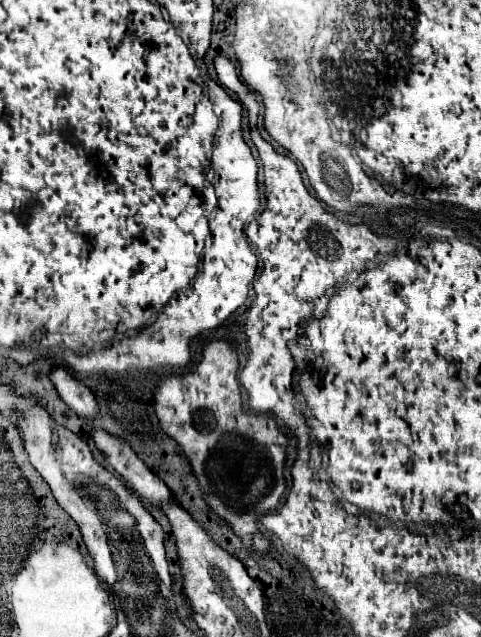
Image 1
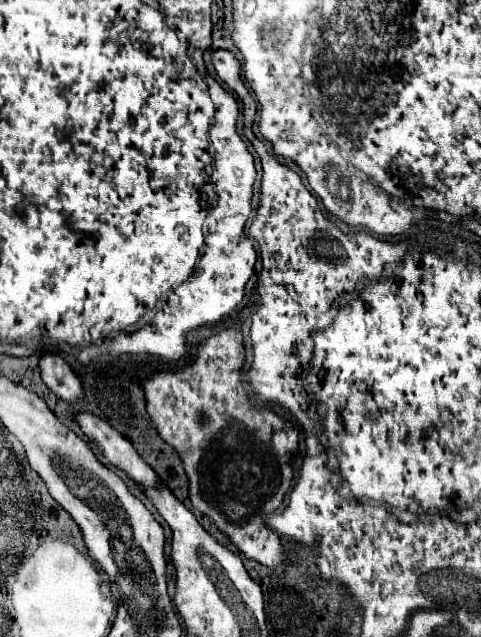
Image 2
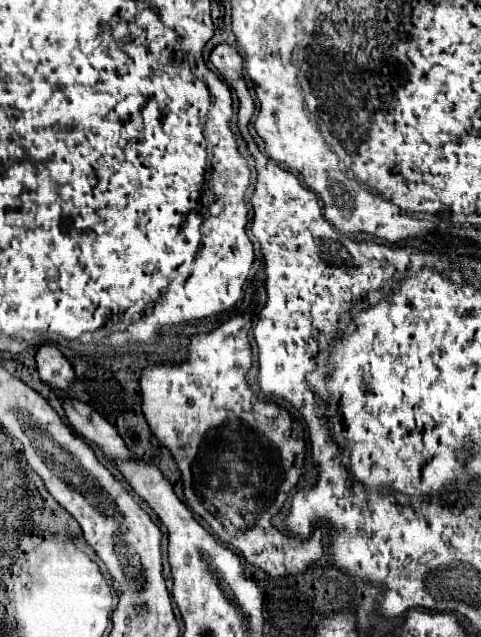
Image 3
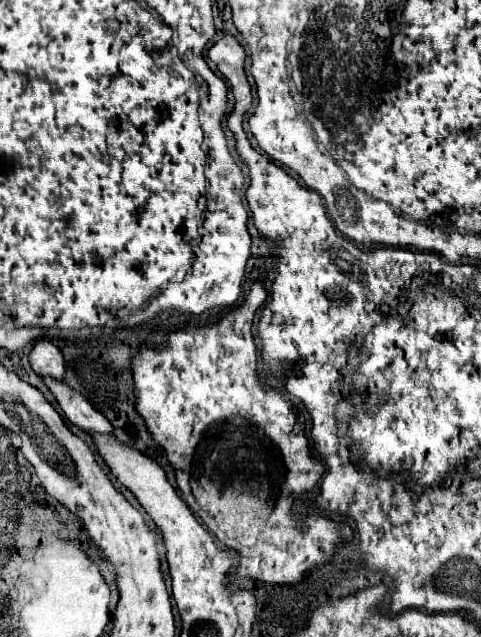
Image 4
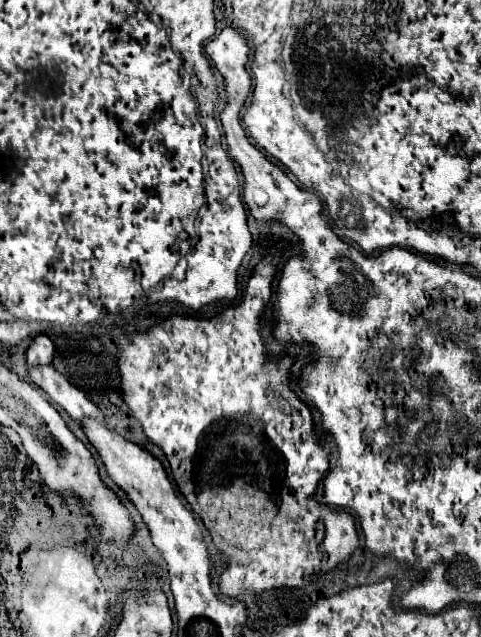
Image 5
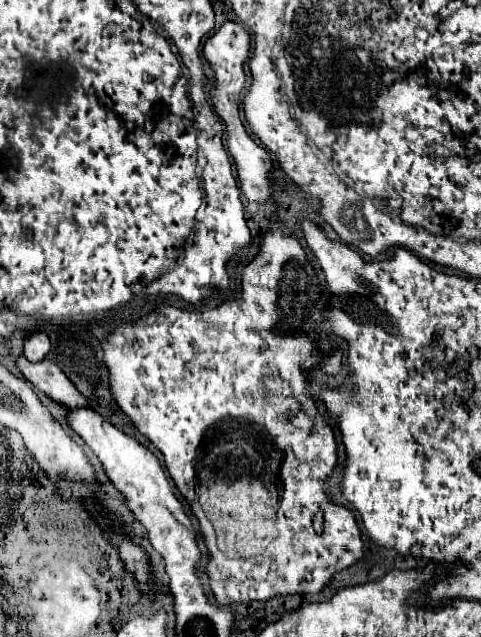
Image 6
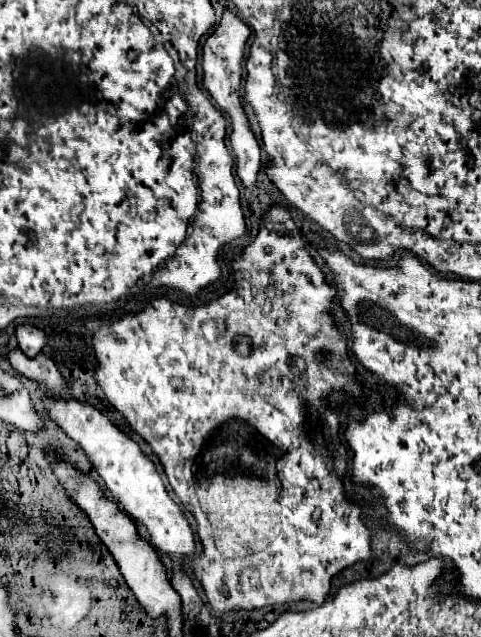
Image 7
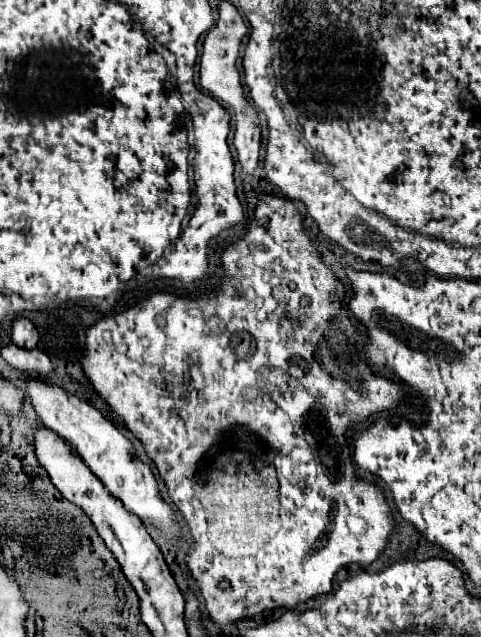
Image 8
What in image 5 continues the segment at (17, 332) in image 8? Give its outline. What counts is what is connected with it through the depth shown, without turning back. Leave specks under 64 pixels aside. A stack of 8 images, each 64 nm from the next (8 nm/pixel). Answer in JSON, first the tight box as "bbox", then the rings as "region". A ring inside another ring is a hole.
{"bbox":[26,334,54,366],"region":[[[38,334],[32,344],[26,350],[26,360],[28,366],[44,366],[44,364],[52,364],[54,358],[54,344],[48,336]]]}

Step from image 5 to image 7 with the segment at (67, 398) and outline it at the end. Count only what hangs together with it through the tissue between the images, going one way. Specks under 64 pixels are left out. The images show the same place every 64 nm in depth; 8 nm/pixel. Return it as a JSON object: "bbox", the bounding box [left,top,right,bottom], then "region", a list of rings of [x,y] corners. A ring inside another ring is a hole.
{"bbox":[8,350,64,394],"region":[[[12,350],[12,352],[8,352],[8,362],[18,374],[24,374],[30,380],[44,382],[52,394],[60,394],[62,392],[64,380],[60,376],[56,364],[48,356],[40,354],[40,356],[28,358],[28,356],[24,356],[24,352]]]}

